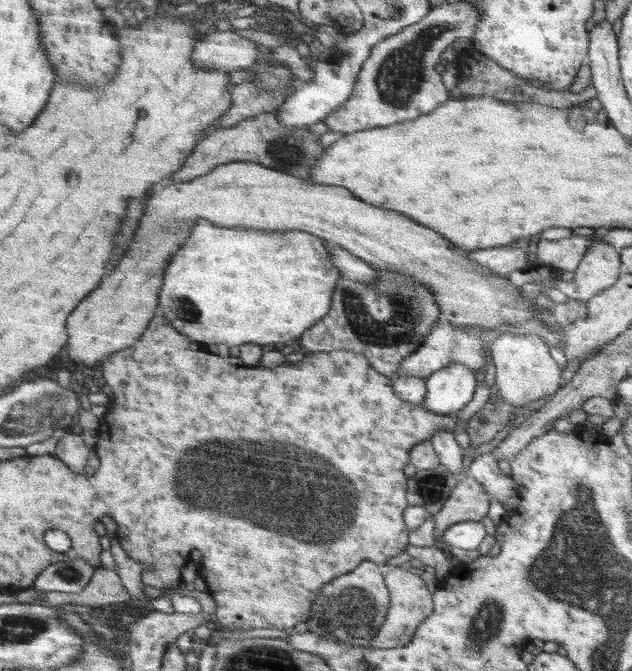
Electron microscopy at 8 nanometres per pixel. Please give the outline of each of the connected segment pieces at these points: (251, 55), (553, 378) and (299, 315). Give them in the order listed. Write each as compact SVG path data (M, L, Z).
M216 32L204 35L195 45L189 58L197 68L210 70L240 71L254 66L259 48L236 32Z
M507 330L491 344L492 362L496 368L498 396L512 406L526 408L533 401L550 399L560 390L562 367L549 353L549 346L536 333L512 333Z
M197 218L191 226L189 236L184 240L182 246L179 246L179 249L175 252L173 258L170 259L170 264L167 266L165 285L161 292L160 313L170 319L170 324L178 332L205 346L226 344L228 347L240 347L246 343L254 343L258 345L273 344L279 347L285 344L295 344L306 330L329 314L330 307L332 307L334 287L337 287L338 279L343 278L340 268L329 259L328 245L329 243L323 237L314 236L301 230L287 230L287 232L282 233L246 227L221 227L209 220Z

